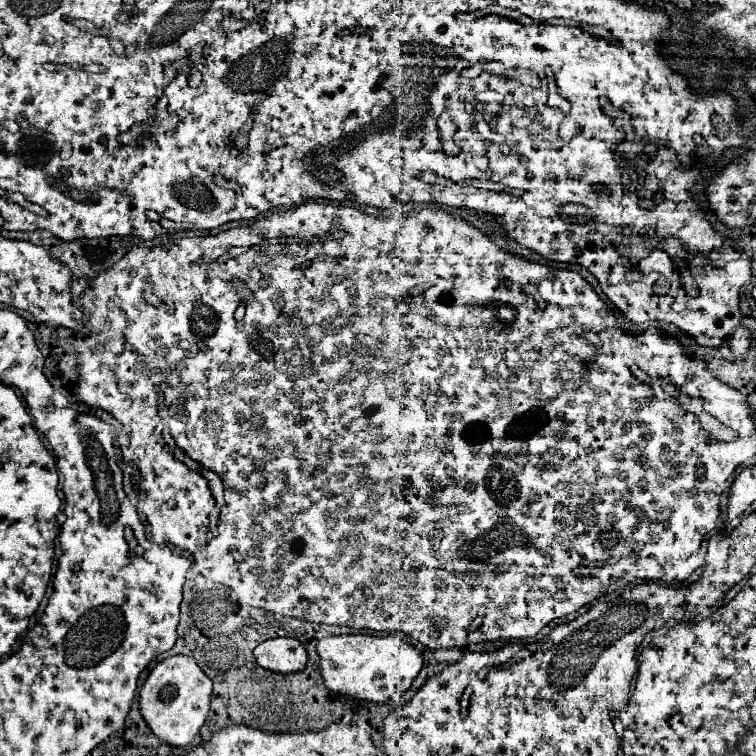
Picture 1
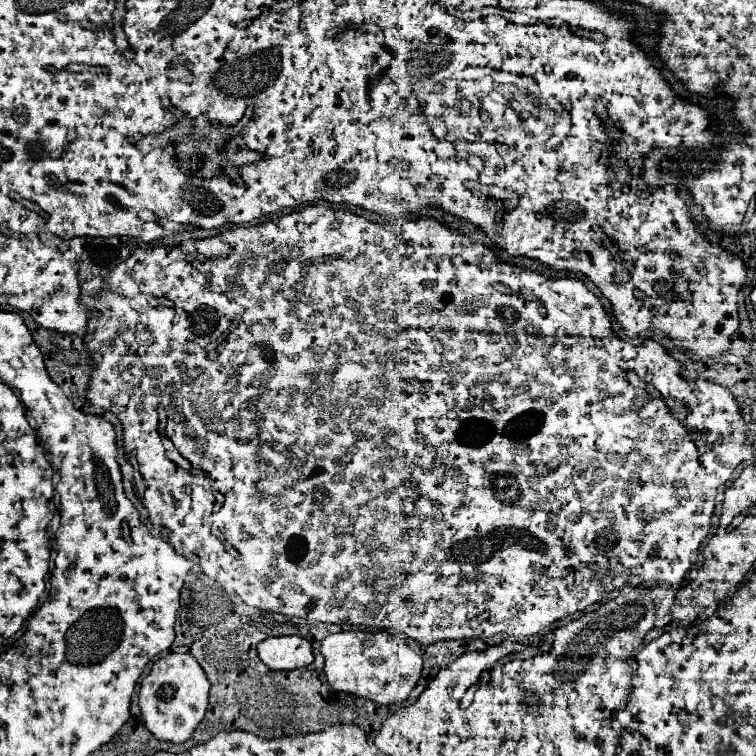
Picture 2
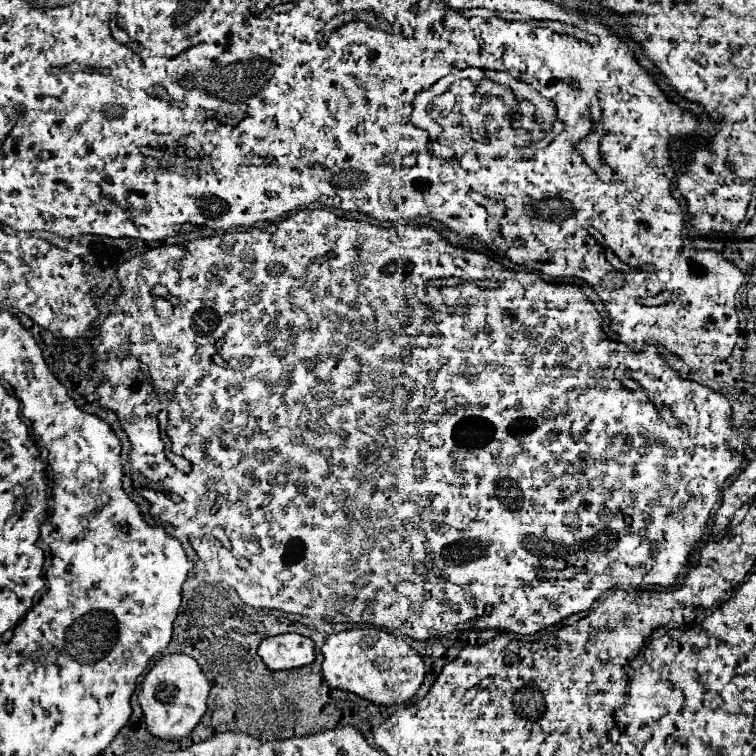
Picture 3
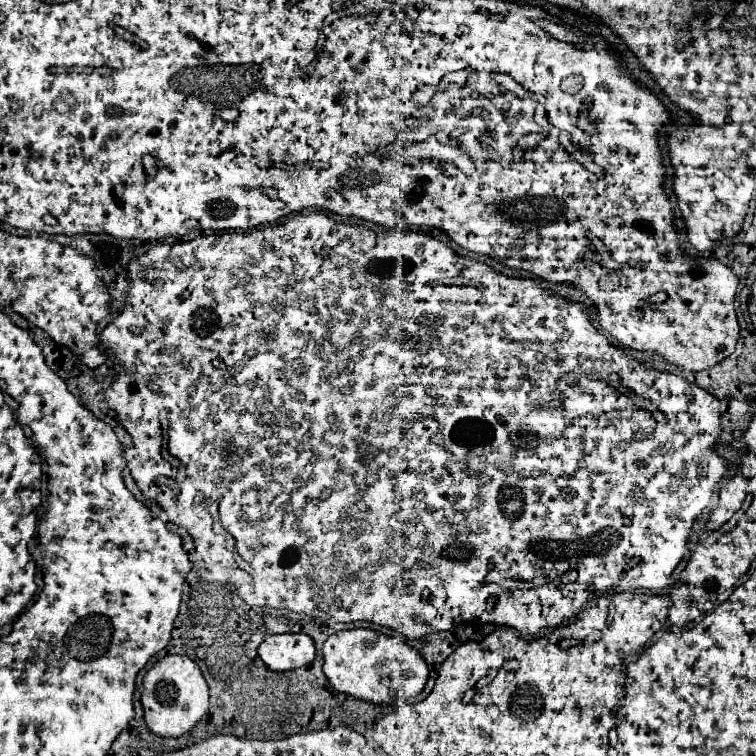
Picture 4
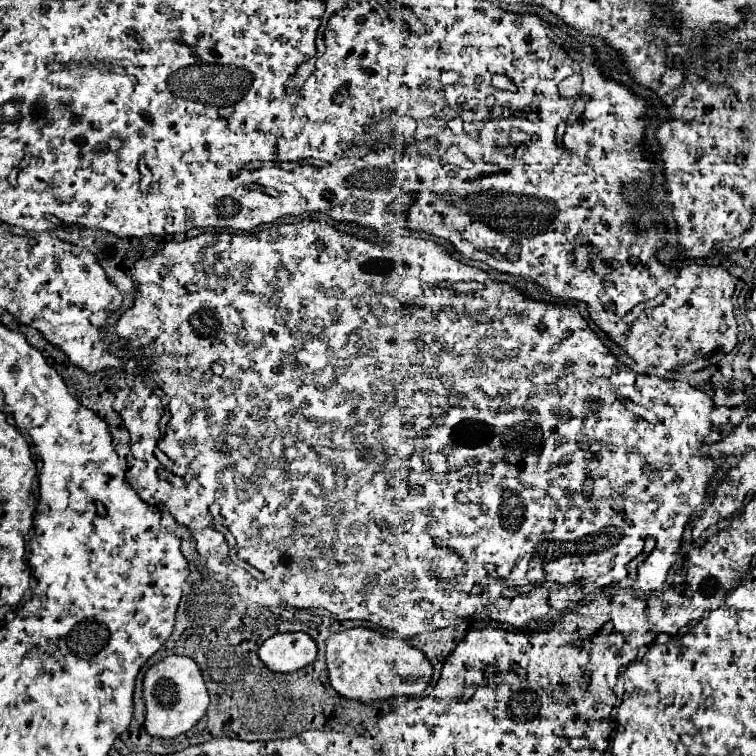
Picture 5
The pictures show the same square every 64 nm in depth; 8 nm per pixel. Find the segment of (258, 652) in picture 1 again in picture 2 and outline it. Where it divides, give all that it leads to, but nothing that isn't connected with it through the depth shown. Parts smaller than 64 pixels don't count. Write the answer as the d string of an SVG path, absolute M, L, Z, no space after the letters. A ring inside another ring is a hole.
M300 636L266 638L258 644L258 656L270 670L294 670L314 660L312 644Z

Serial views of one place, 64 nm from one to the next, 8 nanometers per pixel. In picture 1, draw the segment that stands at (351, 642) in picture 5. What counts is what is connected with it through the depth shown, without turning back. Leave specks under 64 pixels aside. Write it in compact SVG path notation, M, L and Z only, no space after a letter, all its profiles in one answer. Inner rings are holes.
M340 634L318 642L322 658L322 676L332 692L348 694L360 700L384 704L394 696L410 690L414 678L422 670L422 656L416 648L400 640L396 634Z

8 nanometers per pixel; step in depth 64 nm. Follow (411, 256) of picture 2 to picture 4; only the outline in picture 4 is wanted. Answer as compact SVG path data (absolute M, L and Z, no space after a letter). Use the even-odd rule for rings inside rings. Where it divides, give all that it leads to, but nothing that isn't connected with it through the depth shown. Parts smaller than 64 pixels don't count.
M310 212L310 214L296 214L294 218L286 220L284 224L276 226L264 226L264 228L254 228L252 232L224 232L224 234L210 234L210 236L200 236L190 242L178 242L178 244L158 244L146 254L130 260L128 264L128 280L132 284L128 292L128 300L122 308L122 312L102 330L102 348L114 356L108 356L108 360L116 366L120 366L120 372L116 380L106 388L106 402L108 408L112 408L118 414L118 420L126 428L126 432L132 436L136 456L139 461L139 473L123 473L123 481L133 494L142 503L149 505L148 508L155 508L153 513L165 523L170 529L175 525L175 533L182 539L183 549L188 553L189 559L194 568L194 560L200 560L202 566L202 578L218 584L232 584L232 578L238 568L244 572L254 572L254 578L268 588L264 606L252 606L252 608L276 608L280 612L302 612L312 618L332 620L340 623L369 622L380 624L393 630L402 632L406 638L422 638L432 632L442 632L442 630L452 630L458 622L480 622L480 624L498 624L498 626L510 626L516 628L518 632L532 632L536 634L542 628L556 628L562 620L578 614L592 598L596 598L600 592L606 592L608 588L620 586L624 590L630 588L644 588L644 590L662 590L670 586L670 574L682 560L688 544L688 536L694 534L694 522L702 512L710 512L712 500L714 500L714 486L722 480L722 476L728 470L728 462L718 456L714 450L716 438L720 436L720 412L718 412L718 398L708 394L706 390L698 388L696 384L690 384L674 374L662 374L648 363L634 364L624 358L624 352L620 348L614 348L608 344L606 336L602 336L590 320L590 312L584 304L564 300L560 296L552 296L546 290L538 286L536 280L532 278L508 278L498 272L494 272L488 264L460 258L456 256L446 244L440 240L428 236L428 234L416 234L408 230L390 230L384 234L376 234L368 228L362 226L348 226L348 224L336 224L332 218L328 218L324 212ZM640 384L650 384L650 398L646 398L638 388ZM642 396L644 400L652 402L666 418L666 422L654 420L650 412L640 408L642 404L638 402ZM162 408L168 412L180 412L180 416L188 416L188 428L200 428L208 440L212 440L212 456L216 456L216 464L212 464L212 472L216 472L216 482L208 480L210 476L200 476L196 472L196 466L192 464L194 458L188 456L188 460L180 460L182 468L176 468L174 482L164 480L164 486L159 486L155 480L162 473L171 473L171 465L161 456L162 450L162 429L159 422L159 414Z

